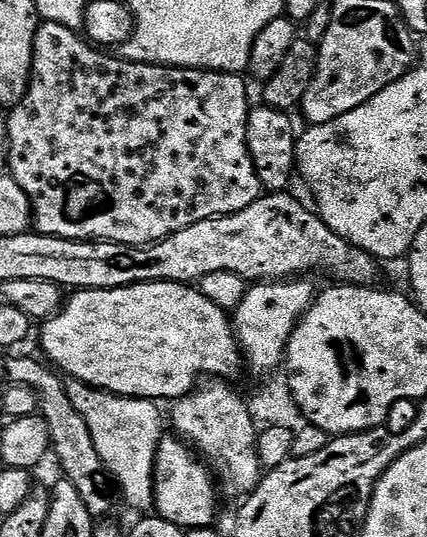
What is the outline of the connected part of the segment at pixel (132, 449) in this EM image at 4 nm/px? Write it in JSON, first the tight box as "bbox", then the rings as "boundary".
{"bbox":[65,377,164,514],"boundary":[[[67,377],[65,379],[66,385],[66,393],[68,394],[68,398],[72,406],[75,407],[76,412],[80,414],[81,417],[84,418],[84,422],[88,425],[89,433],[92,436],[92,442],[95,443],[96,452],[100,454],[101,461],[104,462],[106,466],[108,466],[108,470],[114,476],[114,480],[117,481],[119,485],[119,493],[123,498],[123,501],[127,502],[127,504],[138,510],[140,514],[149,513],[154,507],[154,464],[155,458],[158,456],[158,448],[159,442],[164,438],[164,432],[162,432],[162,420],[164,424],[164,414],[160,412],[159,408],[161,408],[155,401],[153,400],[144,400],[144,399],[136,399],[132,396],[118,396],[112,395],[111,392],[100,391],[97,388],[91,388],[90,385],[84,385],[80,382],[79,379],[74,377]]]}

